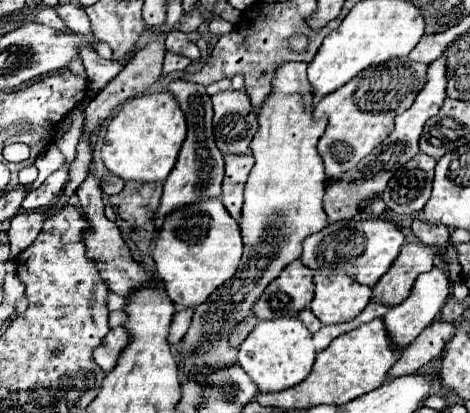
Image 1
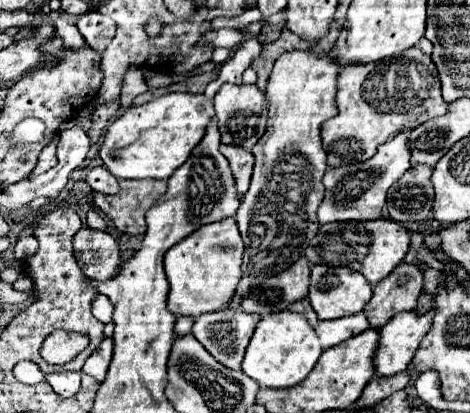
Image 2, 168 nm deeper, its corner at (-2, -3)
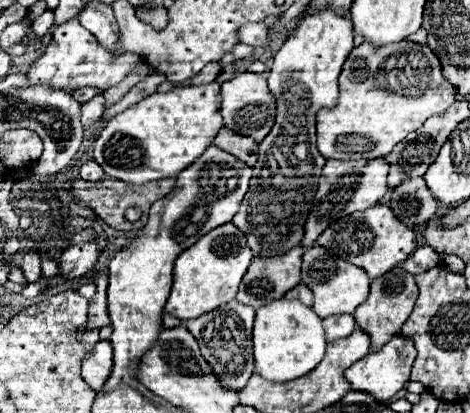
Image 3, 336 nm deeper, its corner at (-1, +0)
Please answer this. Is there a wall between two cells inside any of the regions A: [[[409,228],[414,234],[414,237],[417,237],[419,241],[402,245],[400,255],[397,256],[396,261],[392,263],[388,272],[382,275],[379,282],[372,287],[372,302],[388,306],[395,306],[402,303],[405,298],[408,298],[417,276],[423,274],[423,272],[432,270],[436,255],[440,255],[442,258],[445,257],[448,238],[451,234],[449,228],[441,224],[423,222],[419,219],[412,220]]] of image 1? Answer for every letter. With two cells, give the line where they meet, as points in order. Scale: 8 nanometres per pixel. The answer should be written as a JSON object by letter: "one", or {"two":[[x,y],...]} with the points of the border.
{"A":{"two":[[419,241],[435,244],[438,247],[439,254]]}}

